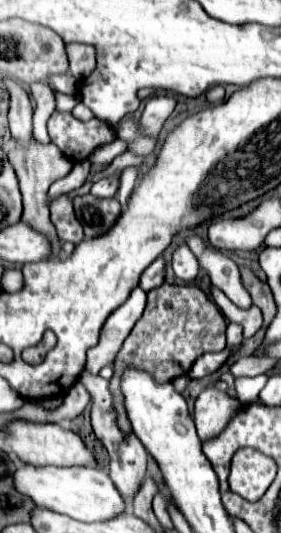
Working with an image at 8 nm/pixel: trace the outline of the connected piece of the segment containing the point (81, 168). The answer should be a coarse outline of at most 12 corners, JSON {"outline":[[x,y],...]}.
{"outline":[[79,162],[51,184],[47,204],[77,190],[87,180],[91,162]]}

